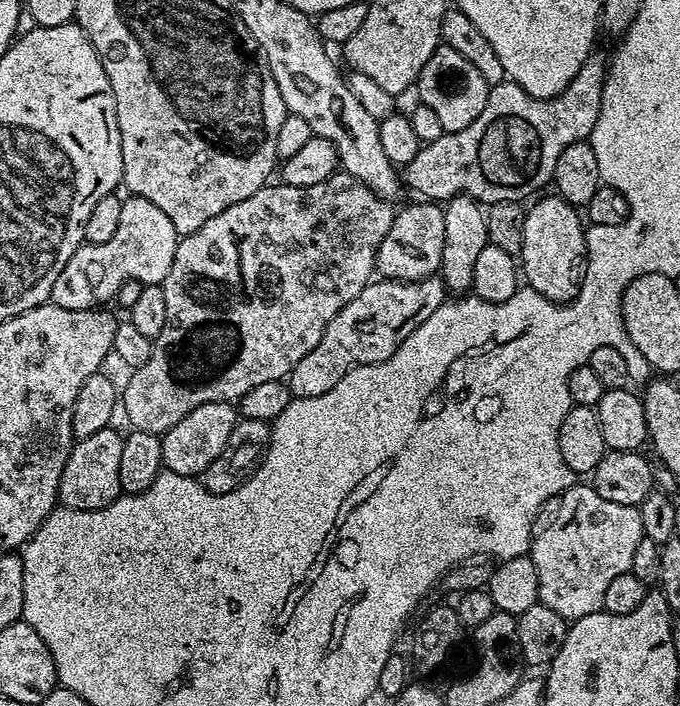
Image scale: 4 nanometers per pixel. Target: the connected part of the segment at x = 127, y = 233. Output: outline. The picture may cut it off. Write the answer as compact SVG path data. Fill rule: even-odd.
M129 195L124 200L118 230L110 237L110 242L91 245L92 256L77 254L62 266L62 274L54 282L51 303L66 310L86 310L100 308L109 300L115 301L118 290L128 280L138 283L163 285L166 274L174 262L178 237L174 222L146 198Z

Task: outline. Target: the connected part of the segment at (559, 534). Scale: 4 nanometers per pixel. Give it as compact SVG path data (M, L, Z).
M584 482L567 488L556 506L552 521L535 533L530 555L538 570L539 603L571 622L603 609L611 580L632 570L634 550L644 531L639 507L610 502Z

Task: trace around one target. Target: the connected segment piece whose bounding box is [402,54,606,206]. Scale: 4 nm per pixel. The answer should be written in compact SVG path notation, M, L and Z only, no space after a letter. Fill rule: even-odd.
M593 54L574 74L570 86L549 100L534 98L513 80L489 87L482 114L466 130L445 132L442 138L423 145L414 159L403 165L402 184L428 202L447 202L455 196L472 196L482 206L498 202L524 202L539 188L553 183L554 166L566 146L588 140L602 110L605 61Z

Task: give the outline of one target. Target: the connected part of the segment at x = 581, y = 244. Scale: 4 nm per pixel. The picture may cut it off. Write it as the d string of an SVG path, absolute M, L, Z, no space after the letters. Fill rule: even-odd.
M559 198L553 200L535 201L536 208L528 208L524 217L522 232L522 246L518 253L519 263L522 265L522 276L527 287L534 288L538 294L556 304L566 304L576 294L576 290L584 281L584 266L586 263L586 224L576 217L577 209L569 205L568 201Z

